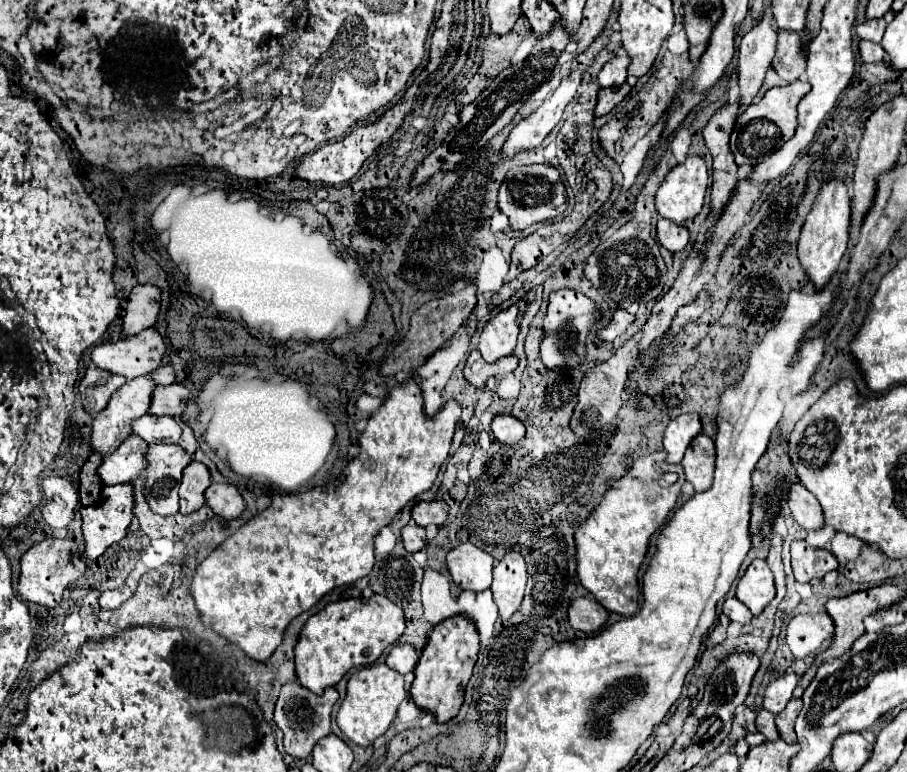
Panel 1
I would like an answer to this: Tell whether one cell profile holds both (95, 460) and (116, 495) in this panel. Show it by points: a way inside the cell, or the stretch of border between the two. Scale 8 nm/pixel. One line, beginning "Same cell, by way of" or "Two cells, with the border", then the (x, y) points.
Two cells, with the border (80, 507), (95, 504), (99, 500), (99, 497), (102, 493), (102, 488), (105, 485)

